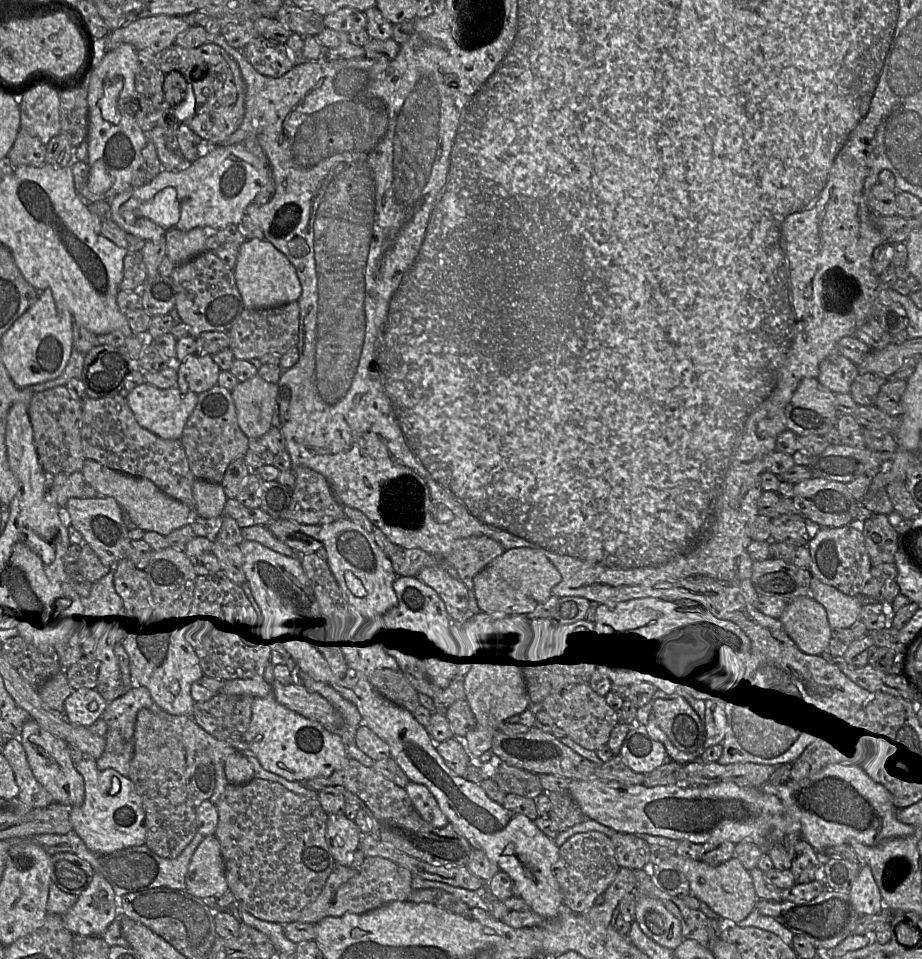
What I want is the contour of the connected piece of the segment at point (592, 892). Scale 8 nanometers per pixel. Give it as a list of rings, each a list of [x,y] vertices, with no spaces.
[[[596,831],[571,836],[560,847],[555,868],[564,906],[575,913],[586,912],[595,905],[596,898],[608,889],[619,869],[615,849],[608,836]]]

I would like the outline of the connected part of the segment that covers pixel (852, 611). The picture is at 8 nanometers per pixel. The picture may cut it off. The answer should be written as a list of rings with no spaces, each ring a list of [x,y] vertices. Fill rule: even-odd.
[[[813,576],[810,583],[809,596],[824,607],[831,629],[850,628],[859,619],[859,614],[862,608],[860,596],[846,595],[836,588],[821,582],[817,578],[814,578]]]

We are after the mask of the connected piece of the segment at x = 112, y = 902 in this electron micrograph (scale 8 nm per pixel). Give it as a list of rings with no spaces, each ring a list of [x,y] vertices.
[[[98,872],[76,903],[63,915],[63,923],[73,935],[99,936],[116,917],[116,895],[108,881]]]

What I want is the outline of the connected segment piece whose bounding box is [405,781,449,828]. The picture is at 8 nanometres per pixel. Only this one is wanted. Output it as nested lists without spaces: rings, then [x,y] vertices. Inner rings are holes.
[[[410,781],[405,790],[415,809],[425,821],[437,828],[442,828],[449,823],[435,797],[426,786]]]

